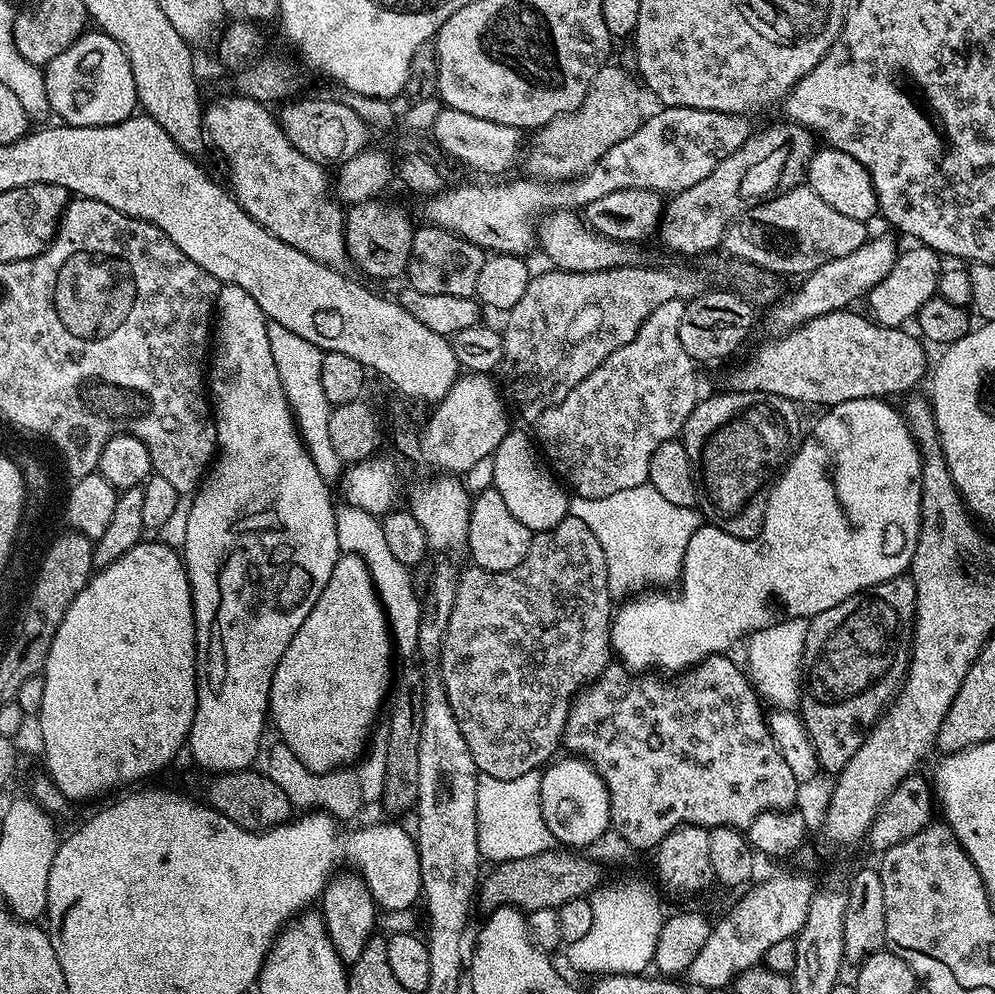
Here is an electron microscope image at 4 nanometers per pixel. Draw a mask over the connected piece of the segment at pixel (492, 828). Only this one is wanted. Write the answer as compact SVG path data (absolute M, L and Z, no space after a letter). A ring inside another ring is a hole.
M539 771L522 774L522 778L513 780L480 776L476 821L478 822L478 850L485 861L492 860L493 865L505 864L508 860L521 860L530 858L534 854L542 854L553 847L554 839L542 818L540 809L540 777Z

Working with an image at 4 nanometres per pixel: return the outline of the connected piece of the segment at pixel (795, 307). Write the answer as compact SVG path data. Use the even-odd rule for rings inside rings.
M873 235L854 254L846 254L846 258L834 258L834 262L826 262L818 266L818 270L807 273L799 281L800 289L783 297L771 309L768 324L773 328L773 333L783 334L790 328L810 322L822 314L839 312L847 309L855 300L863 301L868 292L890 274L898 255L898 247L888 236Z

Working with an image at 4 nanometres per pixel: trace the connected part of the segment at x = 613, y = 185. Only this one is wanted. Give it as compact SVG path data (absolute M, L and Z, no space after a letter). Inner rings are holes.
M667 106L659 109L652 117L641 119L638 130L622 142L610 146L590 170L586 170L573 180L557 180L555 182L537 182L531 178L512 180L509 184L496 184L500 182L484 182L488 184L464 184L461 188L441 190L435 196L427 197L423 201L424 216L433 228L441 228L460 236L466 242L483 248L485 253L527 257L531 248L537 247L538 218L543 218L551 212L566 210L582 210L590 202L603 198L605 194L614 194L616 190L630 190L641 188L661 194L675 194L702 182L714 166L722 158L730 158L738 146L748 141L754 131L754 125L748 116L735 116L714 110L694 110L693 108L670 108Z

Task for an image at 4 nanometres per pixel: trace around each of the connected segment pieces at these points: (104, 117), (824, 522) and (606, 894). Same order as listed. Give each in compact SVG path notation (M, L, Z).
M99 30L85 31L58 58L51 60L44 68L44 81L49 109L55 115L57 112L65 125L74 128L117 124L138 108L134 74L124 48Z
M873 398L871 400L851 400L850 402L842 402L841 404L833 404L827 409L827 411L825 411L828 413L826 413L825 416L813 426L812 433L810 433L809 436L807 433L807 435L801 439L799 450L793 454L792 459L789 460L787 467L785 467L783 471L781 471L779 475L775 477L775 481L769 490L769 498L766 502L765 518L762 522L761 530L754 539L739 540L738 538L734 538L734 534L726 534L726 530L716 527L715 523L701 523L696 533L694 533L693 537L690 538L689 545L685 548L684 567L681 570L680 579L678 581L680 592L674 593L673 596L663 596L663 591L652 590L647 594L640 594L635 598L625 599L623 603L621 603L619 607L615 609L614 615L612 617L612 651L617 657L620 655L620 657L618 657L619 663L623 665L623 667L636 674L643 673L645 670L659 670L664 674L680 674L691 668L692 665L702 663L702 661L704 661L704 659L706 659L708 656L727 653L729 650L732 650L728 648L734 647L740 639L741 643L745 637L753 632L757 632L763 628L768 628L770 625L777 624L783 620L803 620L805 618L817 616L818 614L822 614L822 610L830 610L830 606L838 606L838 602L846 602L846 598L850 598L854 594L858 594L862 590L866 590L878 582L886 582L895 576L905 575L905 573L911 569L912 559L914 558L914 550L916 549L916 544L920 540L920 503L922 502L922 494L920 491L922 490L922 466L920 465L920 450L916 446L916 440L914 437L912 437L912 432L908 429L907 422L904 420L903 415L897 411L897 409L895 412L895 410L892 409L888 404L891 403L884 398Z
M636 880L612 884L609 888L601 886L590 899L594 922L586 938L567 945L569 962L580 972L596 972L600 976L647 973L658 946L658 934L666 919L665 913L660 913L659 902L648 893L647 886Z

